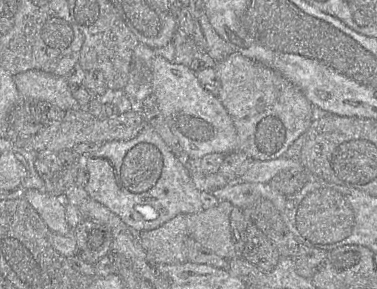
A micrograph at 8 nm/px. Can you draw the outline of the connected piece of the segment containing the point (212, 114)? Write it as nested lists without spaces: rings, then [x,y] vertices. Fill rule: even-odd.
[[[156,55],[151,64],[152,94],[157,98],[158,106],[172,133],[178,138],[185,157],[191,159],[202,158],[211,153],[228,154],[237,151],[238,135],[232,118],[218,98],[205,90],[190,67],[169,62],[165,58]]]

